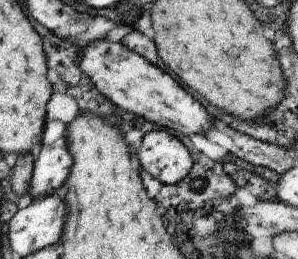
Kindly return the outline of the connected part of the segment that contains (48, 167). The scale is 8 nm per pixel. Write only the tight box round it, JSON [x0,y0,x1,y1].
[27,122,71,202]

